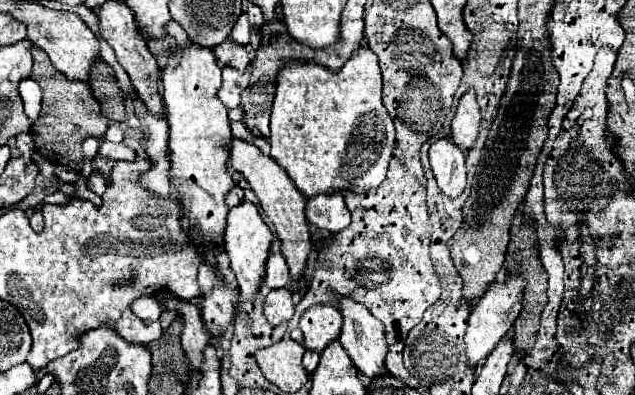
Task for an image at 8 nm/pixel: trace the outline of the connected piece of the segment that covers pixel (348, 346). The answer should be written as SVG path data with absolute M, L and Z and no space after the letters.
M342 299L340 303L344 325L340 331L340 343L348 351L350 359L356 363L368 379L386 373L386 335L384 325L360 303L352 299Z

